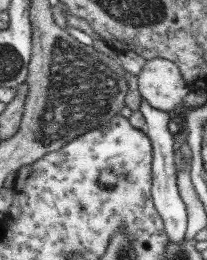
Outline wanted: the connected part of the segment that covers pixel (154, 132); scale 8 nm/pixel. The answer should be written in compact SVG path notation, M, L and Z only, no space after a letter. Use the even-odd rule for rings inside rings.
M144 99L140 101L138 110L145 120L144 126L146 126L146 130L144 133L151 144L151 200L153 207L157 210L163 222L163 229L168 241L179 243L185 236L187 214L185 205L179 198L175 183L174 138L172 138L168 127L166 127L170 119L165 117L160 111L152 108Z

